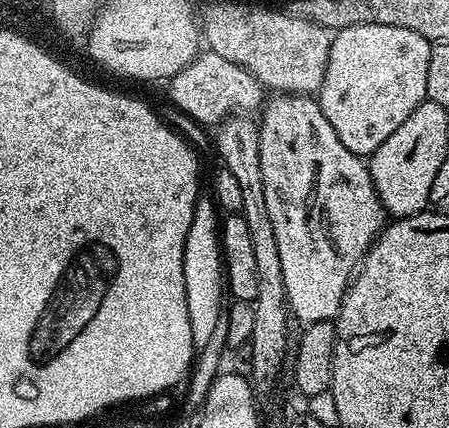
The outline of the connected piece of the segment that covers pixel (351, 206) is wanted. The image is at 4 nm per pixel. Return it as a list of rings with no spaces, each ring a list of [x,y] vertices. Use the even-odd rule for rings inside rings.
[[[276,93],[266,99],[261,110],[262,114],[263,119],[258,119],[257,122],[260,134],[261,179],[264,180],[266,207],[272,220],[273,232],[276,233],[281,273],[284,277],[284,292],[287,295],[289,310],[292,315],[295,316],[296,314],[301,320],[300,323],[303,324],[330,322],[338,318],[339,309],[343,303],[343,293],[351,285],[351,279],[358,271],[363,258],[367,255],[368,248],[375,243],[376,238],[379,237],[379,233],[384,228],[385,211],[375,191],[368,163],[360,155],[349,152],[349,148],[345,148],[345,144],[341,144],[341,140],[337,140],[337,132],[333,132],[333,124],[329,124],[329,120],[325,120],[318,101],[314,97]]]

